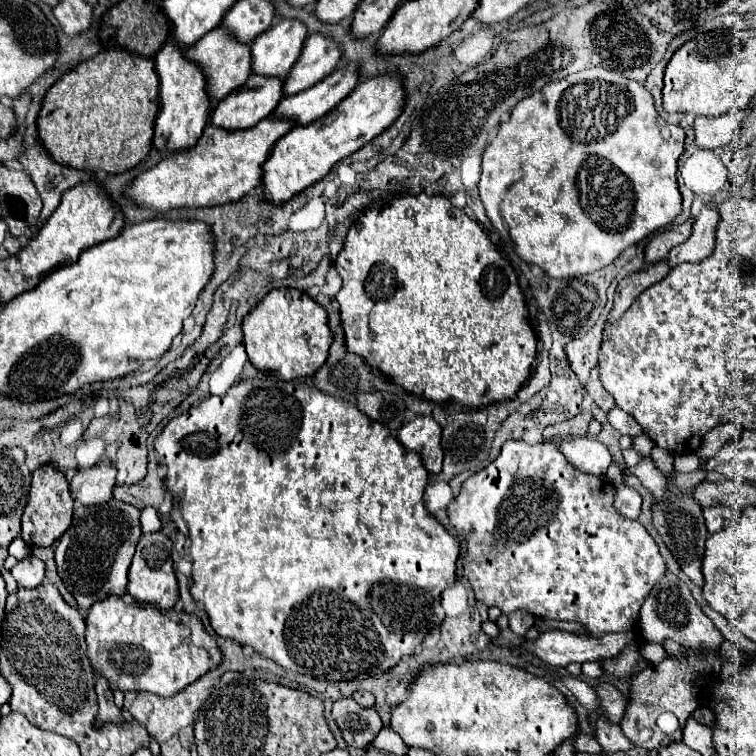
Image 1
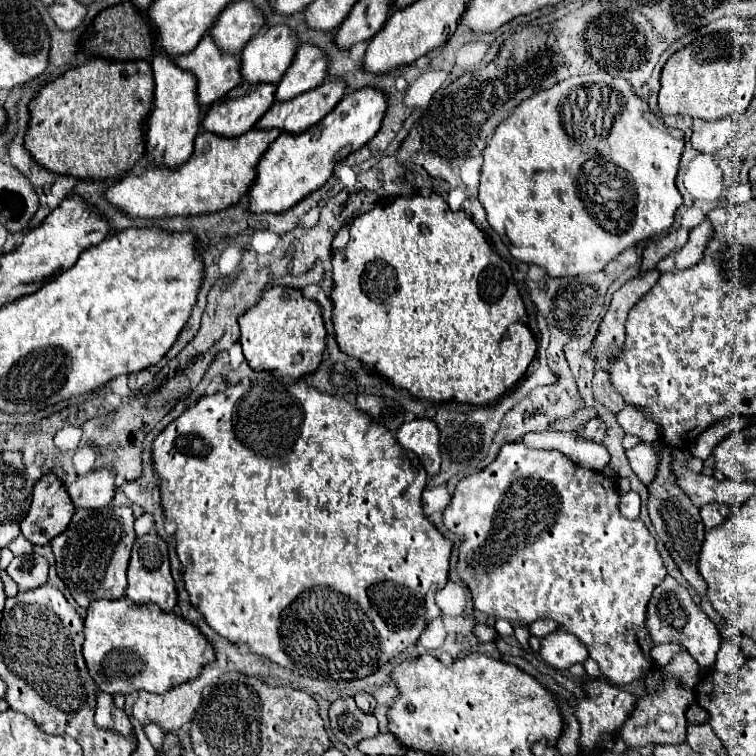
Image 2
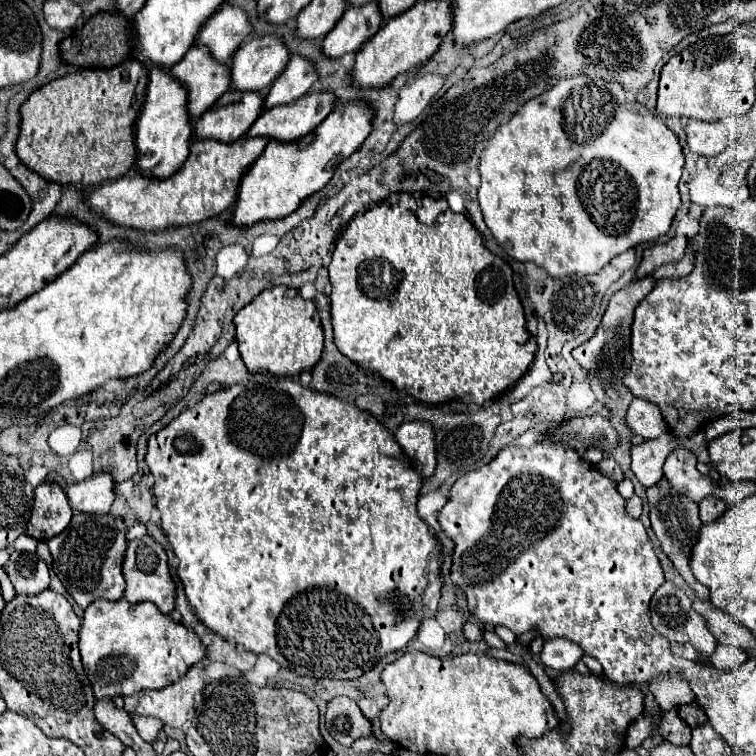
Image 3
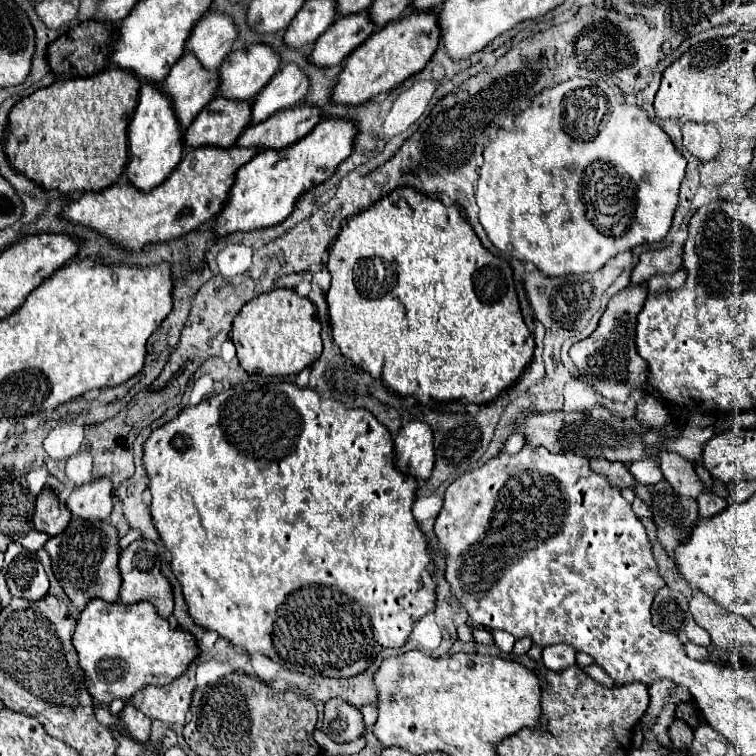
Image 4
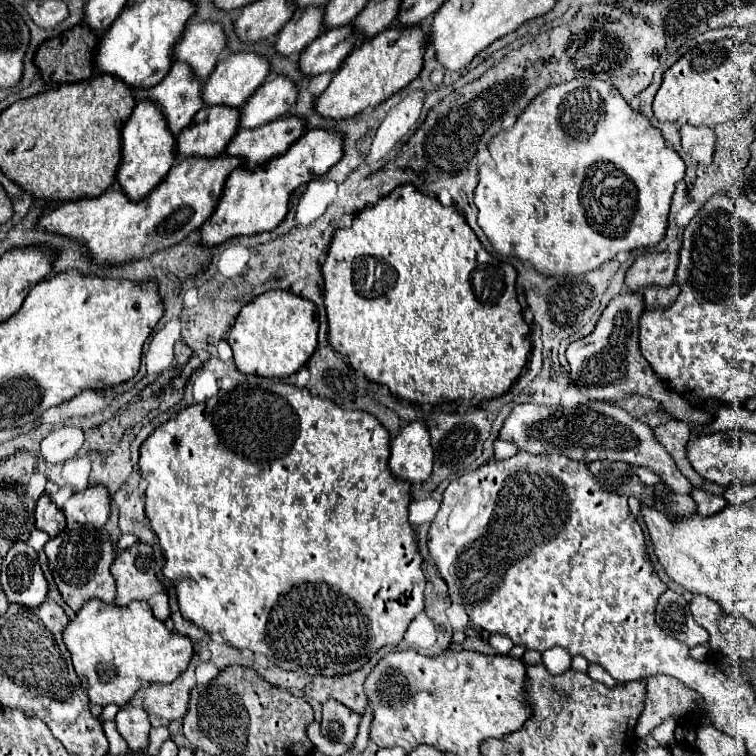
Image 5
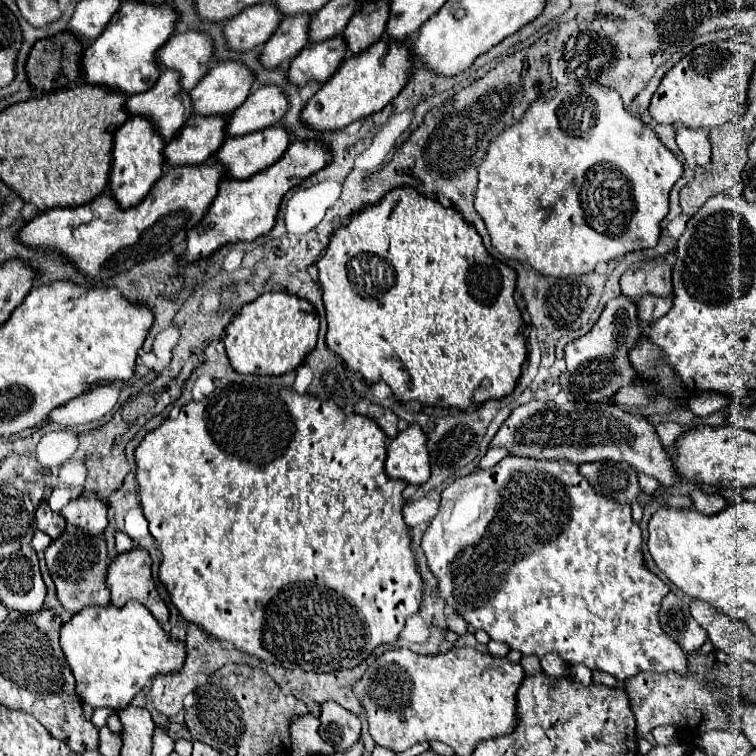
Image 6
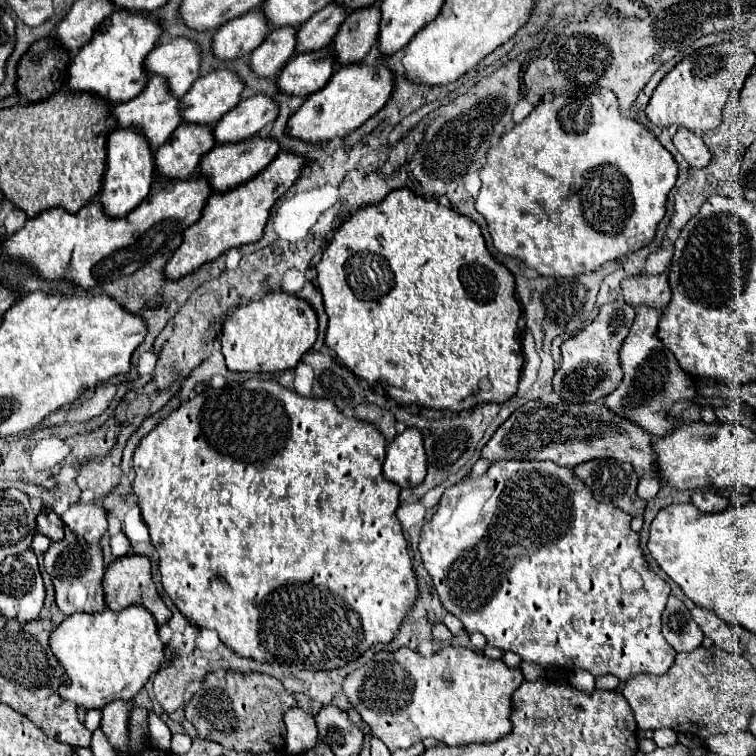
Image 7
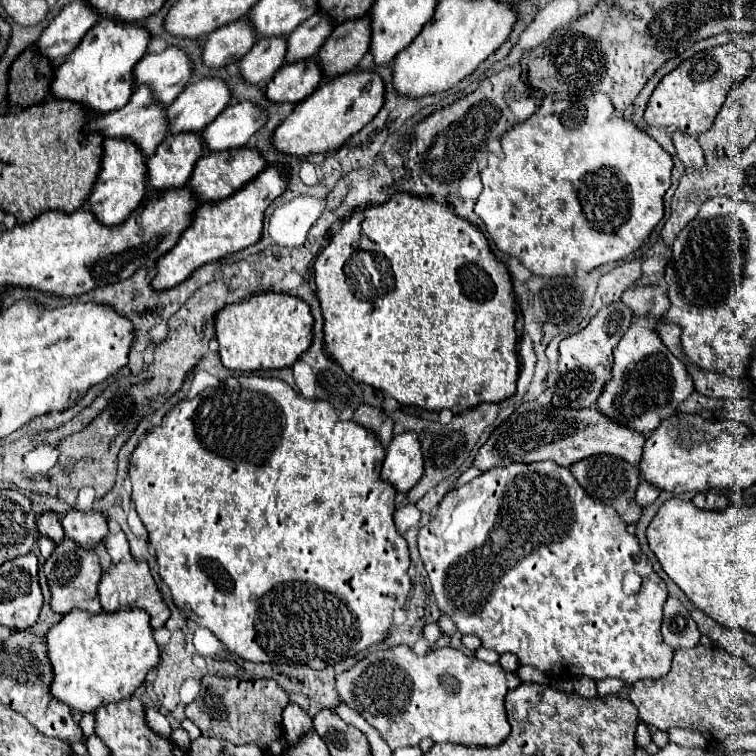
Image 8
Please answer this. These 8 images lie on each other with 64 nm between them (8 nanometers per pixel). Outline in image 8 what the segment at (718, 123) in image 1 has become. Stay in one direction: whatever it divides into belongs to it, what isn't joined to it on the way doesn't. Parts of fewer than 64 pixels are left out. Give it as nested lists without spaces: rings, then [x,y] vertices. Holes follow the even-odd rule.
[[[674,132],[672,142],[676,146],[678,158],[684,162],[686,168],[698,170],[704,166],[704,154],[702,154],[702,148],[694,136],[684,134],[684,132]]]

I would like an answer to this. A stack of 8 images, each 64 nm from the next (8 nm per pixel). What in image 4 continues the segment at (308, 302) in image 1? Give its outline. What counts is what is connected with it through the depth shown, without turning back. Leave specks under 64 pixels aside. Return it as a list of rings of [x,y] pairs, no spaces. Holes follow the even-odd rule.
[[[272,290],[252,298],[234,318],[230,340],[236,346],[236,358],[248,374],[290,376],[308,368],[322,350],[320,322],[316,306],[294,290]]]

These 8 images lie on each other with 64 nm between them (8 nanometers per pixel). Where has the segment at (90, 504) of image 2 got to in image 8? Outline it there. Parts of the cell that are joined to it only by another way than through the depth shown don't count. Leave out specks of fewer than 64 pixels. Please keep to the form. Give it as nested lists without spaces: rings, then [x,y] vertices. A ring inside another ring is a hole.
[[[70,510],[62,518],[62,528],[66,536],[84,550],[94,550],[108,534],[106,518],[100,512]]]

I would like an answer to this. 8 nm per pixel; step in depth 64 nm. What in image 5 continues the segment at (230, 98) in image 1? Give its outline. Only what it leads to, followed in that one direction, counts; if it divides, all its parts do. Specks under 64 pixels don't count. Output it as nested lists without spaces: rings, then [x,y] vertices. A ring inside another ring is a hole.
[[[206,106],[176,136],[176,154],[200,158],[220,156],[236,132],[238,132],[238,110],[224,110],[222,106]]]

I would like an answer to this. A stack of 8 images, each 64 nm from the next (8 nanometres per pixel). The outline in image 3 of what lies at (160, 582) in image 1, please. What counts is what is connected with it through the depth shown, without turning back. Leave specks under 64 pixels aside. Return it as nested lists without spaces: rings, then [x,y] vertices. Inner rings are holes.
[[[144,536],[142,540],[132,540],[128,542],[126,548],[126,556],[124,556],[124,564],[122,564],[122,572],[126,578],[126,590],[124,590],[124,598],[130,604],[138,604],[138,602],[154,602],[158,606],[160,612],[170,614],[174,610],[174,582],[172,576],[168,572],[168,564],[166,564],[166,552],[164,548],[154,542],[150,536]]]

